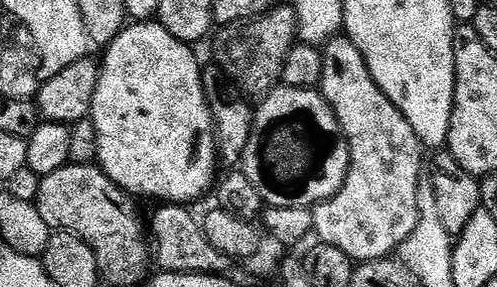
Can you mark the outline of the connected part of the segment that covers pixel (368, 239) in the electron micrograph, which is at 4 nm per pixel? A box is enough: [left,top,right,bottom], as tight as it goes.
[313,36,422,262]

